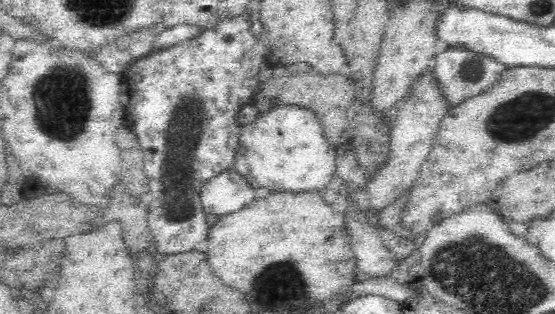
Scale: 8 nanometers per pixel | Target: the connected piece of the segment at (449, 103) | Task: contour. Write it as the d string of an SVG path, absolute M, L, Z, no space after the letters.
M448 48L438 53L433 58L431 65L431 73L448 110L483 94L494 82L497 82L502 72L506 69L505 64L485 54L476 54L463 48Z

